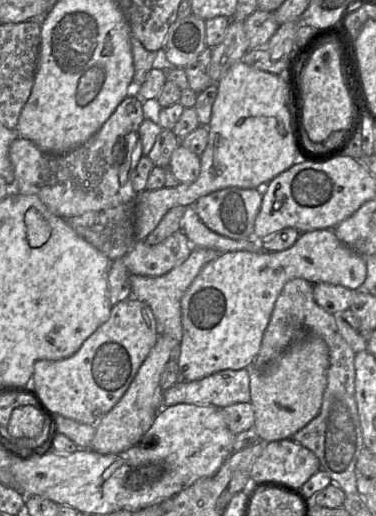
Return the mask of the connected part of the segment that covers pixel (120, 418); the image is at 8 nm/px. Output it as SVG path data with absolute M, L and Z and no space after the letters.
M160 334L123 397L95 425L96 432L90 449L100 454L121 453L134 446L150 429L156 415L163 408L160 377L171 359L175 359L175 342L170 337Z

